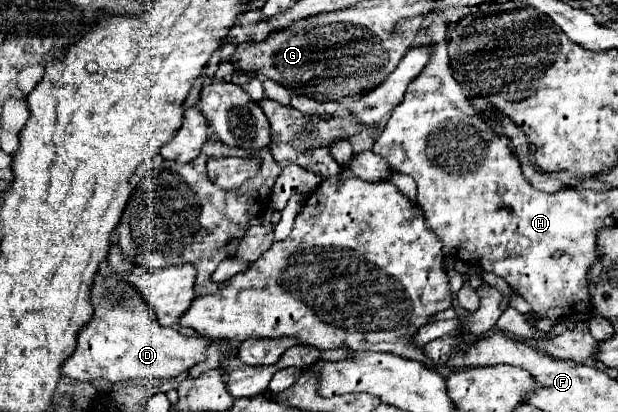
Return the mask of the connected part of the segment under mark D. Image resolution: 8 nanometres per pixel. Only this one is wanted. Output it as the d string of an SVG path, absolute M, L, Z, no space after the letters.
M109 275L109 277L95 277L95 317L93 321L81 329L77 347L73 355L63 363L63 375L77 379L77 381L93 381L93 379L107 379L111 383L119 381L143 381L143 379L169 379L177 377L183 371L189 371L193 365L205 361L209 339L203 335L183 337L175 327L161 327L153 307L145 301L145 297L125 281L123 275Z

